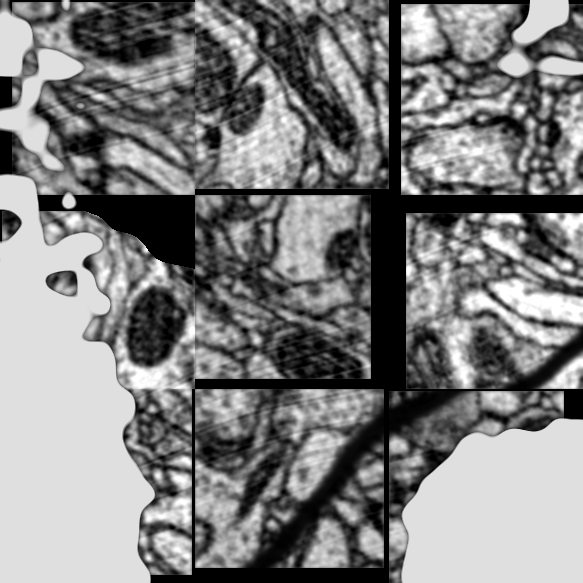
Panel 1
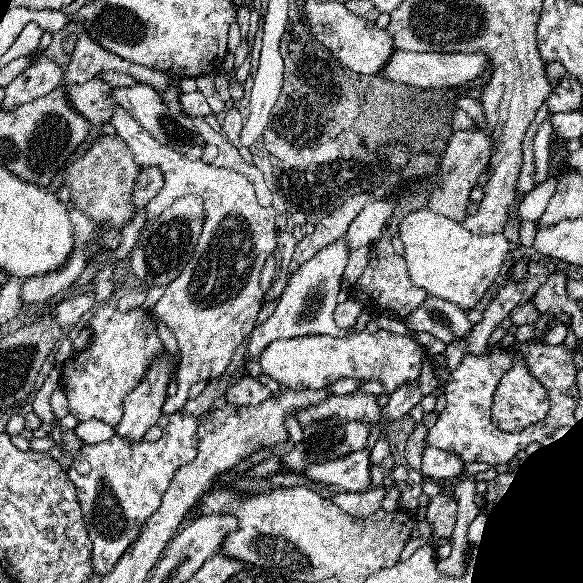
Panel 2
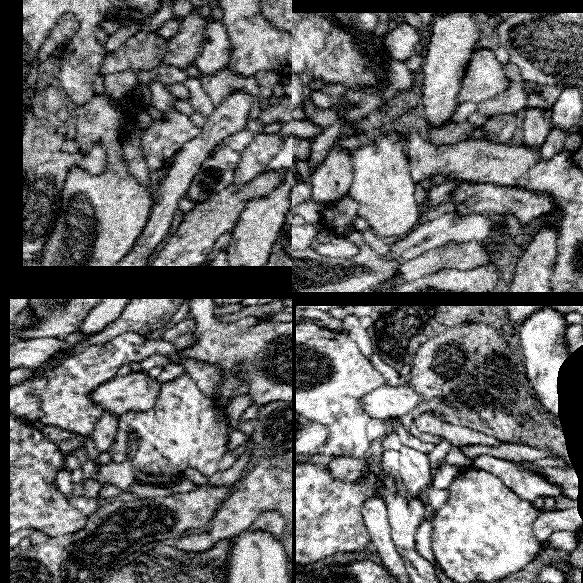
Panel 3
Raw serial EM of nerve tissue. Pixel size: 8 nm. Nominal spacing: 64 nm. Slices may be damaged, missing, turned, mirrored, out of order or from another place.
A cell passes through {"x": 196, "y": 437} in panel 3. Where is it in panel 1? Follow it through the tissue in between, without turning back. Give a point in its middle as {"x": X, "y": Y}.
{"x": 184, "y": 511}

